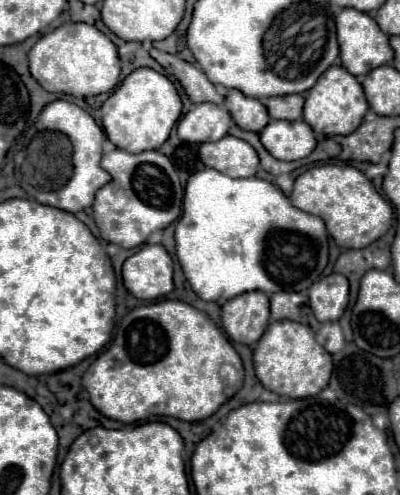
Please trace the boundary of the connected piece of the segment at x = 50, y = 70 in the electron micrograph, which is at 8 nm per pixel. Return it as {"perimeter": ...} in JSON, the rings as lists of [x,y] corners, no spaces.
{"perimeter":[[[69,22],[37,40],[29,50],[29,70],[47,92],[87,98],[115,88],[121,74],[121,62],[115,44],[103,32],[91,24]]]}

